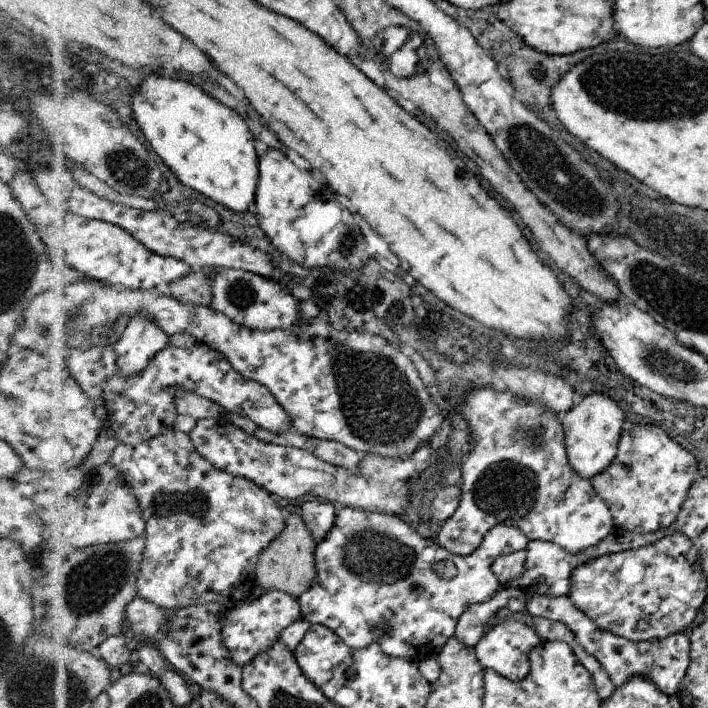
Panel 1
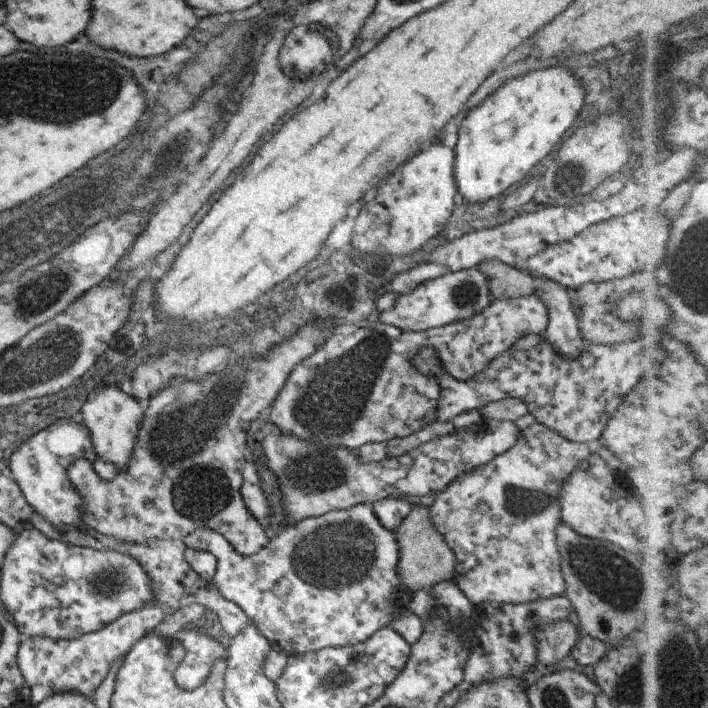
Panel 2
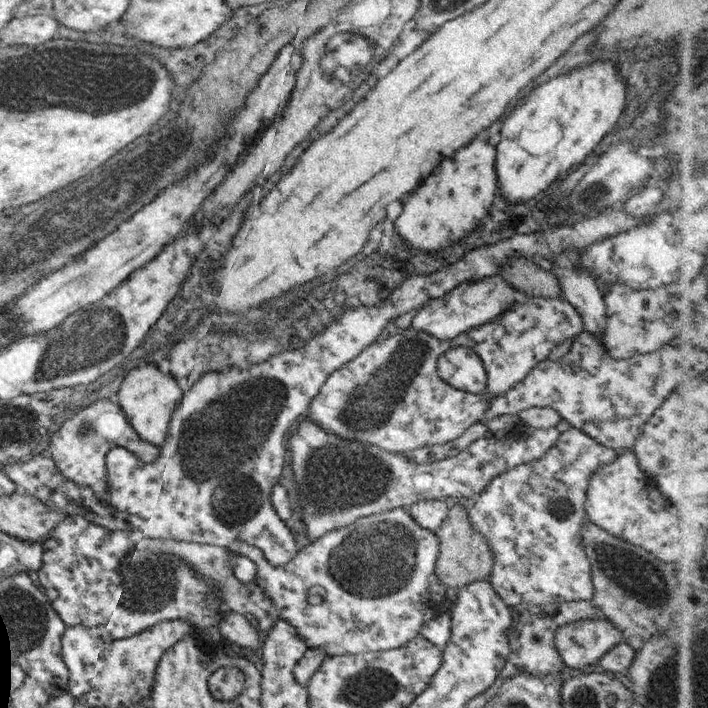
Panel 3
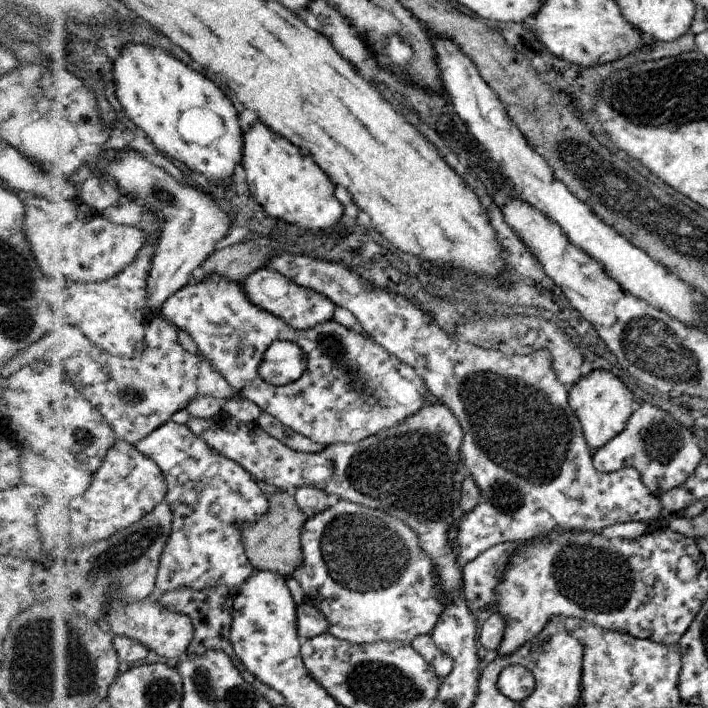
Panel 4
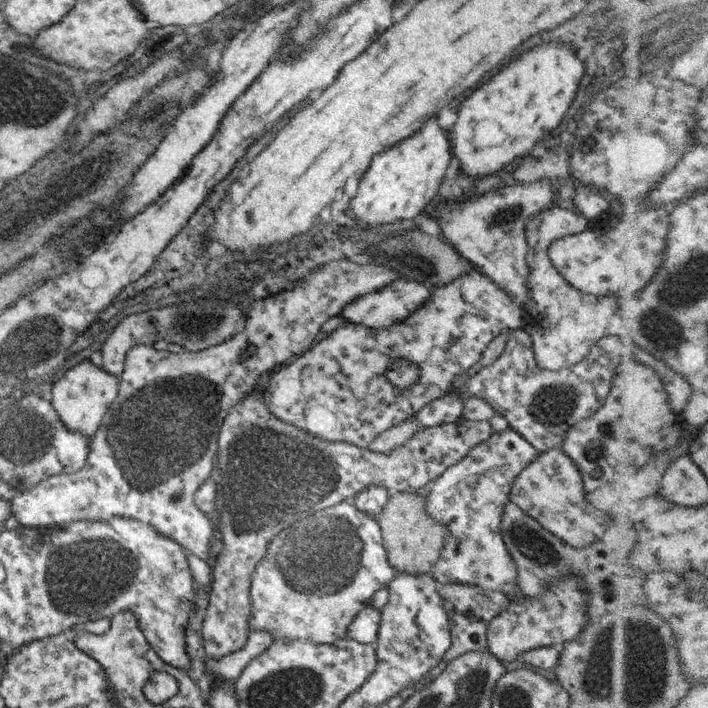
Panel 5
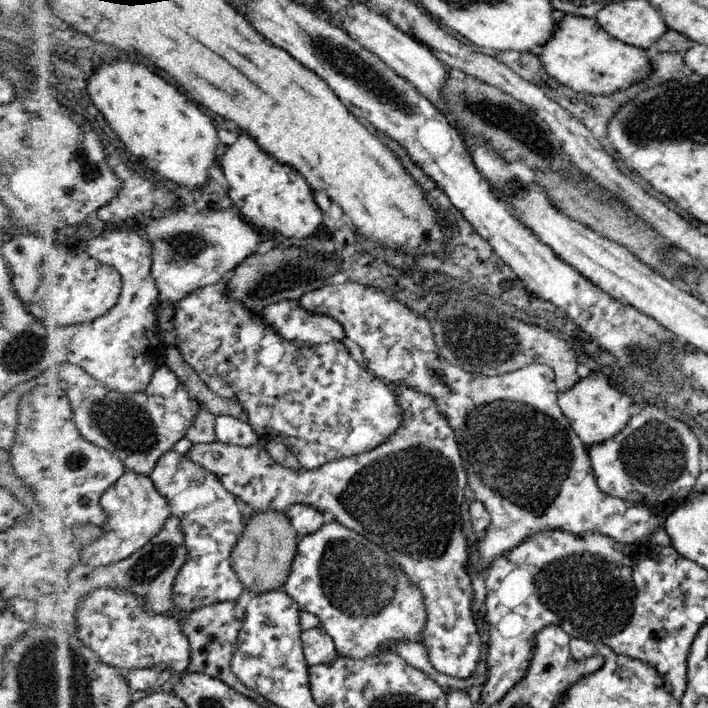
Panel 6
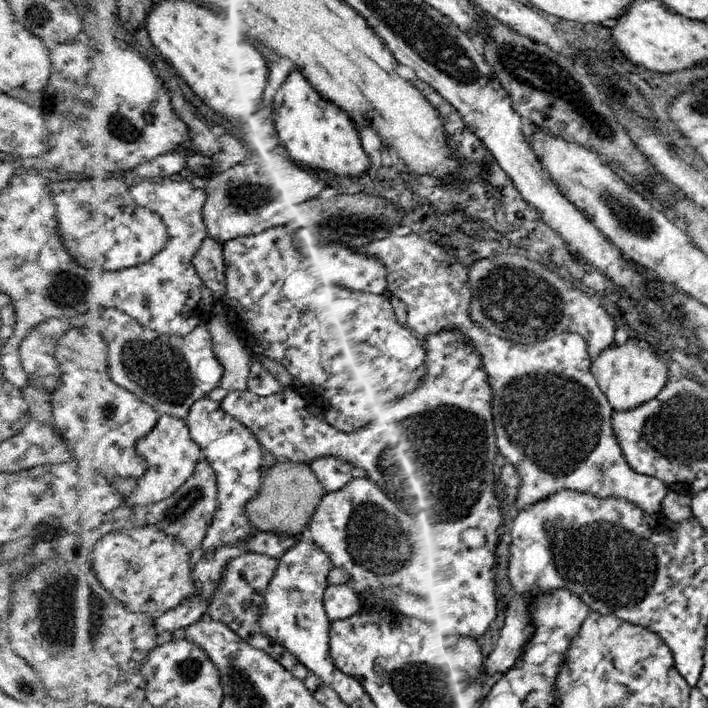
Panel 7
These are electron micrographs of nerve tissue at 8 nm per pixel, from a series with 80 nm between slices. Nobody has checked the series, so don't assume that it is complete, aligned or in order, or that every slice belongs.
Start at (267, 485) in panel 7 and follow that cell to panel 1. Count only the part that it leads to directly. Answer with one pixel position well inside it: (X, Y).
(290, 564)

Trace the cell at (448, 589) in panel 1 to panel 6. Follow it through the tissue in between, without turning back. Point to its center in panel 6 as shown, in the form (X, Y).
(362, 598)

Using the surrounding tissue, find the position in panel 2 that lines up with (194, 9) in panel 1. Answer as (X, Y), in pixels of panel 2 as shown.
(513, 9)

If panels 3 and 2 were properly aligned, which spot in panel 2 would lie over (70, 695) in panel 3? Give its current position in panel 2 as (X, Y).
(30, 707)

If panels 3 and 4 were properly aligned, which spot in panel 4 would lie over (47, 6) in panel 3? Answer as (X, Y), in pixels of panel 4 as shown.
(702, 19)

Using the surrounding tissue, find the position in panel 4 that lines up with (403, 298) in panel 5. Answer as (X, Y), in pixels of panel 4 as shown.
(282, 291)

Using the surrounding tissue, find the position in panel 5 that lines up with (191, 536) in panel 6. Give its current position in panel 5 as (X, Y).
(489, 511)

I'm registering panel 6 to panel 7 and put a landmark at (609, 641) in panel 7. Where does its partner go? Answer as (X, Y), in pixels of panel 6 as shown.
(594, 669)

